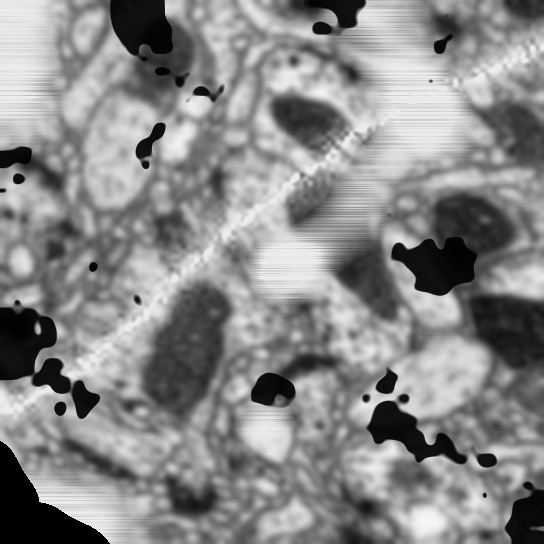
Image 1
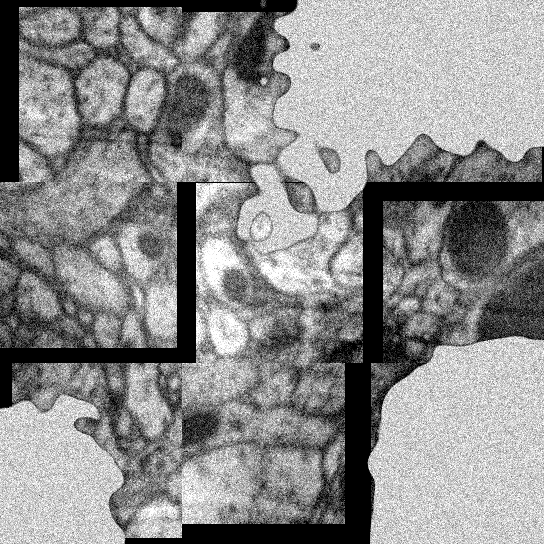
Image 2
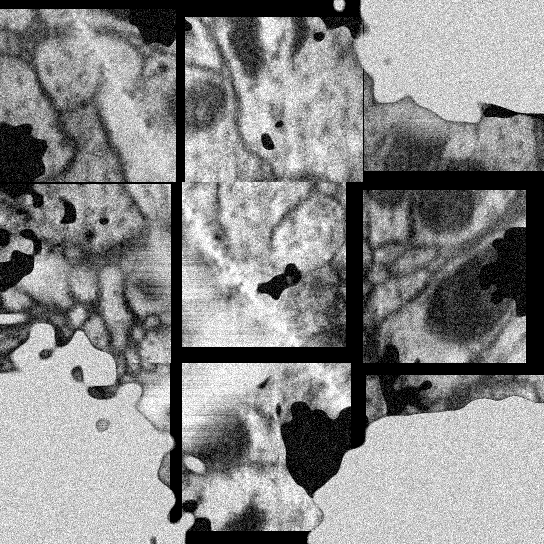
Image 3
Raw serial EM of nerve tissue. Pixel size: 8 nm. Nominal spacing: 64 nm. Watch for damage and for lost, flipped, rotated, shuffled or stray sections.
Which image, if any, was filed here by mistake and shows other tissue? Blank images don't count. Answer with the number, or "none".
1

